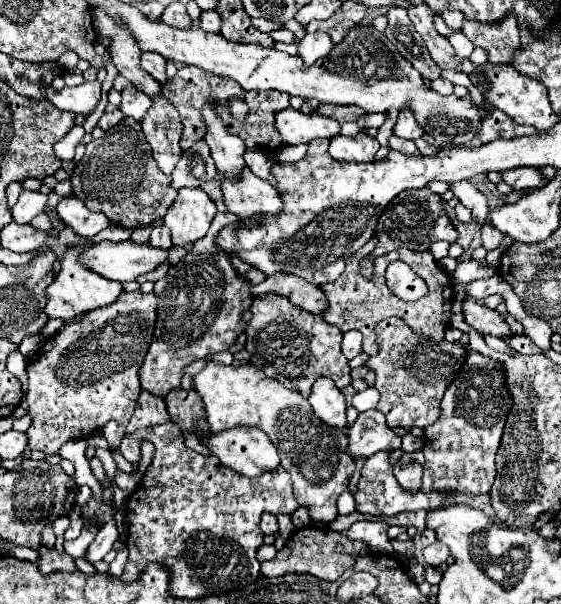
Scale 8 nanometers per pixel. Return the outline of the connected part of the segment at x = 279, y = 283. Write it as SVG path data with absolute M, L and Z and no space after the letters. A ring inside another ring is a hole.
M276 273L276 277L268 277L260 285L254 285L250 291L252 291L250 293L252 297L264 291L274 291L278 295L288 297L294 305L302 307L304 311L316 313L316 315L322 315L328 309L328 301L322 289L316 289L316 285L308 285L306 281L300 281L300 277L292 277L292 275Z

